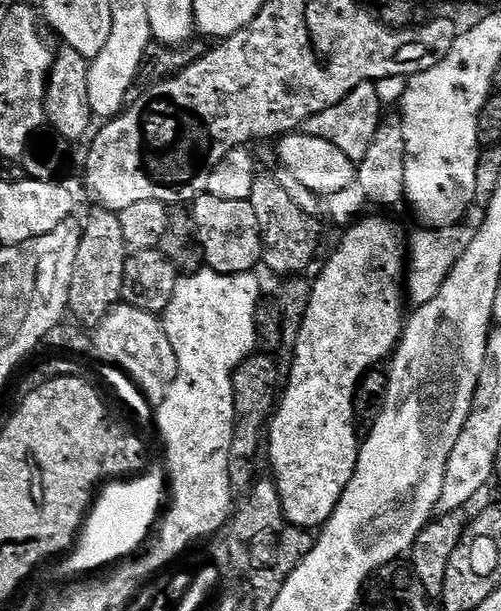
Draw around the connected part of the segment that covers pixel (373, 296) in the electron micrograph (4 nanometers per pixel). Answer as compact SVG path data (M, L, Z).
M366 218L355 221L353 224L345 227L346 235L338 242L338 247L330 254L330 259L322 266L322 271L318 274L318 279L313 279L310 287L310 299L308 300L308 308L306 315L302 321L302 326L296 331L298 338L294 342L294 363L290 366L290 379L285 379L284 390L286 386L286 395L281 395L280 401L277 403L276 409L273 411L272 417L268 422L268 434L270 430L270 466L274 483L278 485L278 502L282 505L284 516L292 524L296 524L301 530L311 532L317 531L326 525L326 522L332 516L332 512L336 508L336 504L340 500L340 496L346 491L346 485L352 480L354 469L358 463L358 452L360 449L360 438L356 433L354 425L354 393L360 385L362 379L367 373L375 369L379 365L378 361L389 359L394 351L398 349L398 340L402 336L404 329L404 313L402 314L402 302L404 306L404 294L400 289L400 282L394 279L394 253L398 249L403 249L404 234L398 231L398 226L394 222L389 222L386 218Z

